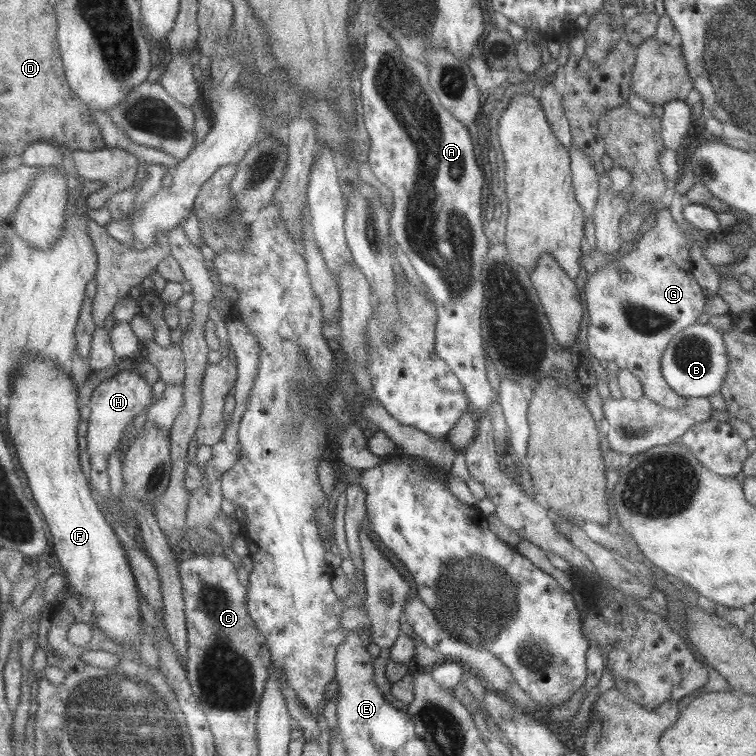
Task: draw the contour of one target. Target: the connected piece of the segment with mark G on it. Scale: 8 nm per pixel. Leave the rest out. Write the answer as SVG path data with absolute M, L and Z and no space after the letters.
M665 207L657 211L650 217L649 225L641 229L627 254L617 259L605 259L595 272L587 276L584 282L583 302L586 304L589 319L585 330L589 354L598 361L612 360L619 369L628 370L641 383L645 397L653 400L661 408L675 410L684 407L686 398L679 396L667 386L660 371L660 358L670 338L683 331L683 328L694 324L703 313L703 305L707 298L703 296L692 275L694 266L686 244L695 240L692 235L677 227L669 215L670 212L671 210Z

